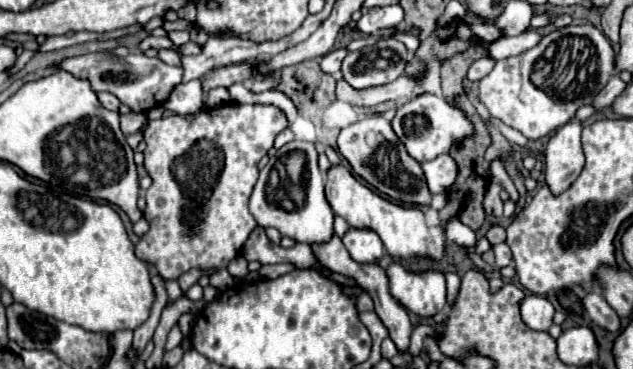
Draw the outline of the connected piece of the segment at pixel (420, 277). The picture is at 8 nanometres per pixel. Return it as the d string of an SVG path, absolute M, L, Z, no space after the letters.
M400 263L386 269L394 299L408 311L432 317L446 305L446 279L442 271L408 271Z

